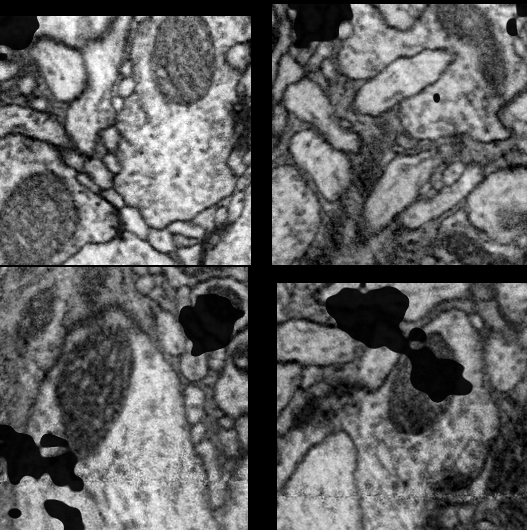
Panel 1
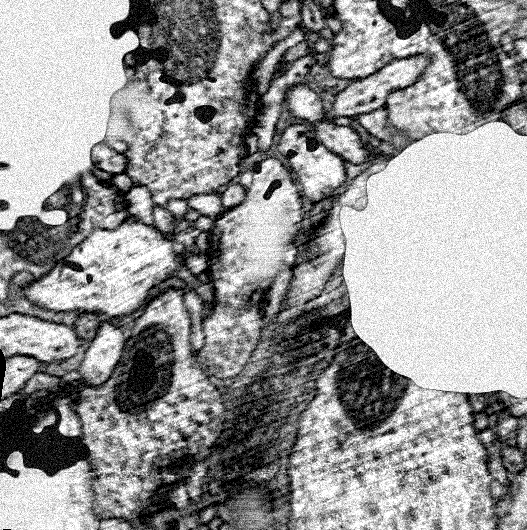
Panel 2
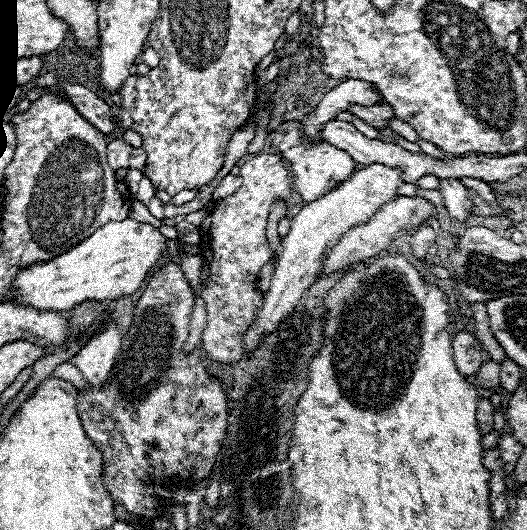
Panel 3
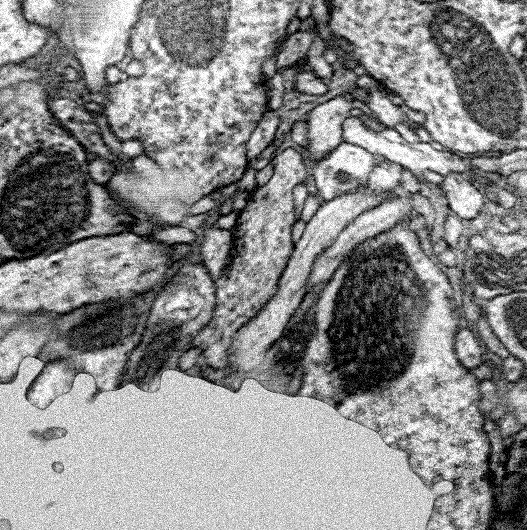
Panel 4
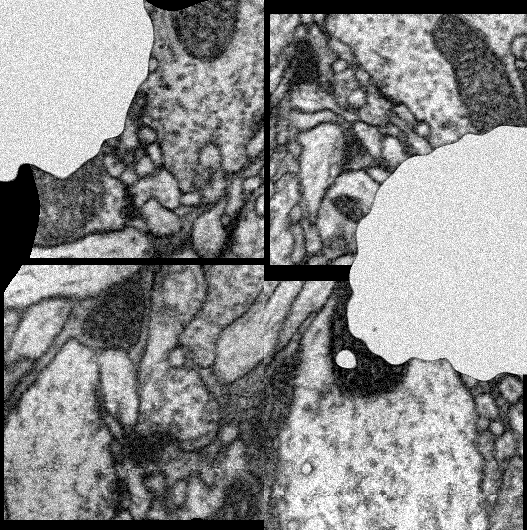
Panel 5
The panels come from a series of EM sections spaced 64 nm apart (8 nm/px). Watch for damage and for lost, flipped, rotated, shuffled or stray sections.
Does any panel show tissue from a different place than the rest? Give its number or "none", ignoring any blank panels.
none

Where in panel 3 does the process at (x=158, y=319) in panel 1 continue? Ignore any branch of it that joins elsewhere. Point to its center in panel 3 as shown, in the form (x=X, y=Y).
(x=468, y=354)

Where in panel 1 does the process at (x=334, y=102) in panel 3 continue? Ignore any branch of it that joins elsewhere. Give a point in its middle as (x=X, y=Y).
(x=406, y=77)

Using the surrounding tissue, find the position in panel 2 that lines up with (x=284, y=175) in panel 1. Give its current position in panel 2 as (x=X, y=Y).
(x=270, y=169)

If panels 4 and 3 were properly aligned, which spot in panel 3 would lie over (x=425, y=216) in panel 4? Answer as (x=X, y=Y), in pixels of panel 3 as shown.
(x=421, y=224)

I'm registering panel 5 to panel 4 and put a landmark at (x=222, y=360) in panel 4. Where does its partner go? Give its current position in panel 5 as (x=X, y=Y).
(x=218, y=356)

